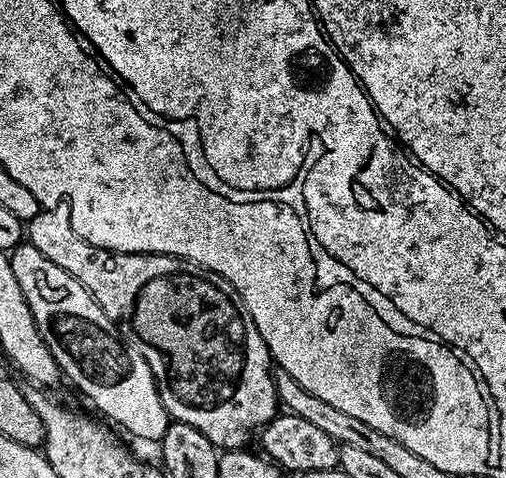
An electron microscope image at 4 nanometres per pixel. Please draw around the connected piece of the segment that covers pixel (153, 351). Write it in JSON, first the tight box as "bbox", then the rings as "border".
{"bbox":[25,208,281,450],"border":[[[40,208],[37,216],[25,223],[25,238],[45,260],[65,268],[89,291],[101,312],[118,328],[124,343],[147,361],[168,419],[197,428],[216,448],[238,450],[250,430],[258,431],[277,417],[281,403],[275,390],[271,353],[229,280],[172,254],[118,254],[89,244],[89,240],[77,236],[62,209]]]}

